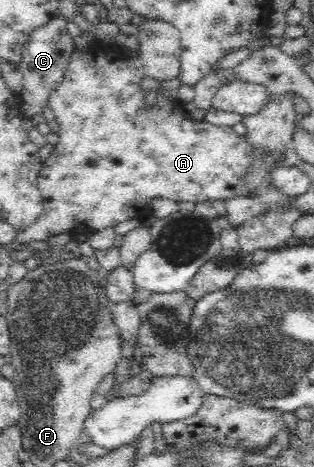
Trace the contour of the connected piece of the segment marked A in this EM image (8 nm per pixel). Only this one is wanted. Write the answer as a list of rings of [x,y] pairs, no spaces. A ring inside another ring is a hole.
[[[152,20],[146,22],[141,27],[141,32],[137,38],[141,49],[138,50],[136,57],[130,57],[122,55],[118,51],[118,47],[112,45],[104,47],[102,43],[95,42],[88,50],[77,52],[73,55],[66,68],[64,68],[64,74],[62,76],[62,82],[60,85],[50,94],[47,107],[53,112],[55,116],[55,122],[60,127],[59,133],[53,140],[53,149],[49,153],[49,157],[43,162],[42,168],[38,173],[37,187],[40,191],[42,200],[42,212],[38,215],[38,218],[34,220],[34,224],[31,224],[26,230],[20,232],[16,236],[16,242],[18,243],[34,243],[46,241],[50,236],[56,236],[74,230],[74,226],[90,226],[92,230],[102,230],[108,228],[108,226],[115,227],[116,224],[132,218],[132,208],[144,208],[152,198],[167,198],[172,202],[177,200],[183,200],[186,202],[208,202],[208,200],[224,200],[224,198],[230,198],[234,196],[242,196],[242,174],[246,173],[246,170],[256,162],[258,156],[258,149],[252,149],[246,139],[242,135],[238,135],[232,127],[229,126],[216,126],[205,122],[197,115],[191,113],[191,111],[185,107],[180,106],[172,98],[166,98],[162,95],[163,90],[156,90],[156,92],[141,92],[140,80],[142,78],[154,78],[154,80],[170,80],[171,78],[178,77],[180,72],[180,54],[181,54],[181,37],[178,30],[160,20]]]

